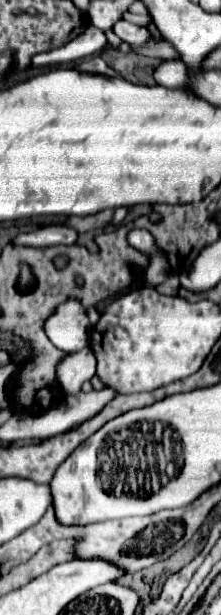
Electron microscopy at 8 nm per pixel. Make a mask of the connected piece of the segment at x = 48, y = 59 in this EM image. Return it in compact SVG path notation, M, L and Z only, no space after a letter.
M89 25L83 35L75 37L69 45L63 45L55 51L41 53L33 57L33 67L51 67L51 65L61 65L61 63L73 63L83 57L99 53L107 45L107 37L103 31L95 29Z

